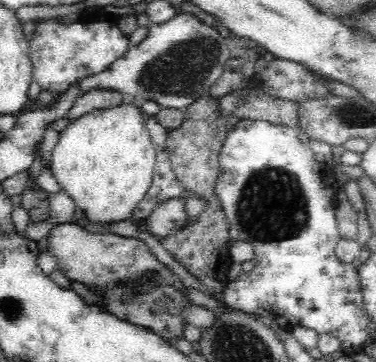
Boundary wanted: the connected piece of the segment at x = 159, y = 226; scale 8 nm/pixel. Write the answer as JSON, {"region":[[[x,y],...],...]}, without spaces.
{"region":[[[172,198],[159,203],[145,219],[147,232],[161,238],[180,230],[186,224],[187,211],[180,199]]]}

